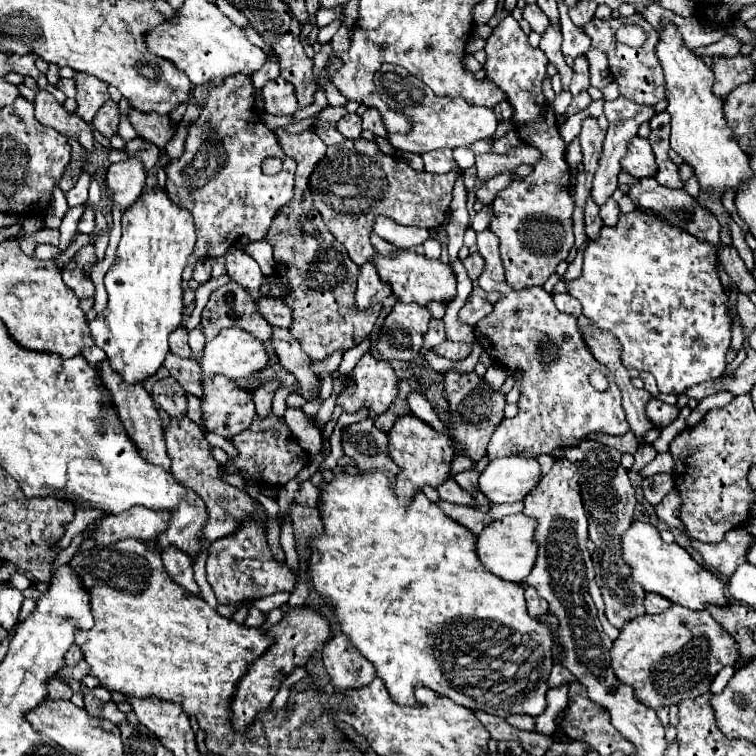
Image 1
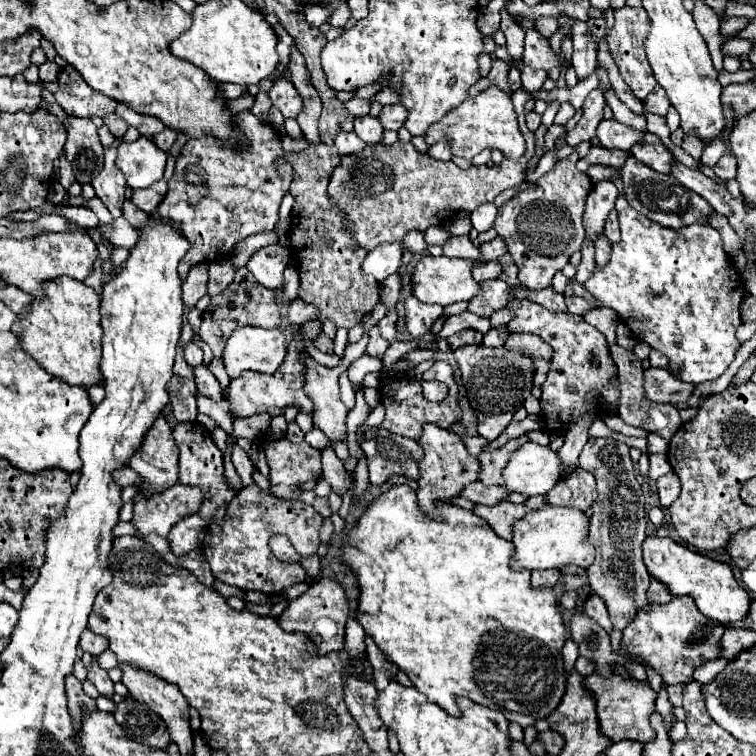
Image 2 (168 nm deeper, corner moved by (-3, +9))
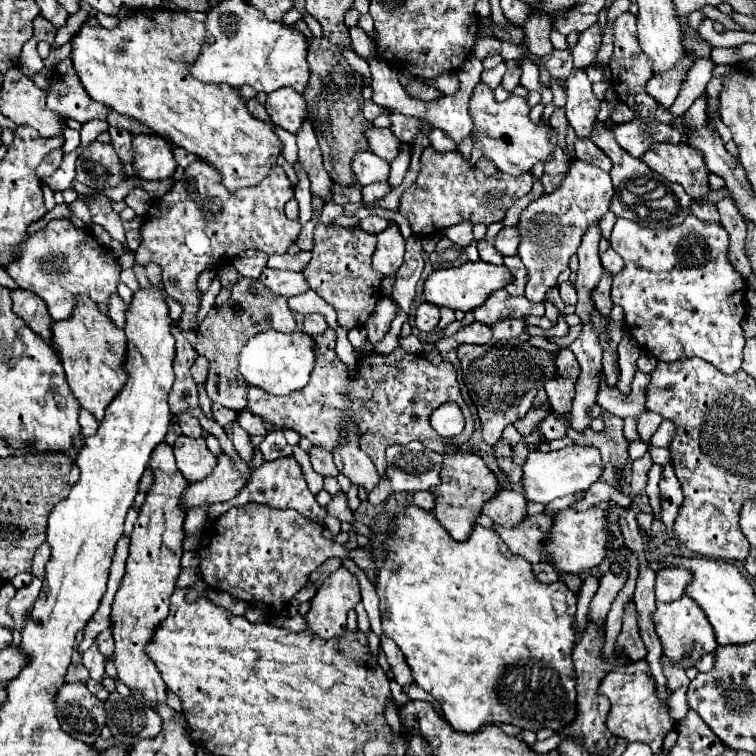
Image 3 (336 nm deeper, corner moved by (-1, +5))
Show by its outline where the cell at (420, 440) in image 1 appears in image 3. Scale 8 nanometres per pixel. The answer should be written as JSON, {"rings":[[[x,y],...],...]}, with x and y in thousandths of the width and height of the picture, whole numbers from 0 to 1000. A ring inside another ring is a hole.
{"rings":[[[593,593],[587,601],[587,614],[585,614],[585,640],[571,646],[577,653],[577,669],[574,669],[574,683],[579,690],[593,701],[593,706],[601,714],[614,714],[624,704],[624,696],[630,693],[630,685],[638,680],[640,664],[651,661],[659,648],[661,638],[659,632],[643,619],[640,608],[630,601],[616,601],[608,593]]]}

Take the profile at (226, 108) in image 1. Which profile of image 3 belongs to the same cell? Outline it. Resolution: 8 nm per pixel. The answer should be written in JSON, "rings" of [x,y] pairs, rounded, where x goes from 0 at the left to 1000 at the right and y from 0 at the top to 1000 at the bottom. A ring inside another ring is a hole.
{"rings":[[[259,212],[251,217],[243,228],[243,235],[235,238],[222,257],[217,257],[204,275],[209,278],[196,278],[190,286],[188,296],[188,323],[180,331],[180,347],[185,352],[193,352],[198,347],[209,349],[214,354],[214,370],[217,370],[217,384],[222,392],[235,397],[241,402],[241,418],[233,426],[241,439],[257,439],[262,434],[262,407],[265,407],[265,384],[259,378],[259,370],[267,357],[272,354],[294,354],[299,347],[312,341],[323,331],[347,331],[354,339],[357,336],[376,336],[386,323],[392,323],[397,312],[397,294],[394,291],[381,291],[376,283],[376,270],[389,262],[389,251],[384,249],[384,238],[378,235],[376,225],[365,217],[357,225],[357,233],[349,235],[341,246],[336,249],[320,249],[320,251],[299,251],[291,228],[286,228],[275,214]]]}

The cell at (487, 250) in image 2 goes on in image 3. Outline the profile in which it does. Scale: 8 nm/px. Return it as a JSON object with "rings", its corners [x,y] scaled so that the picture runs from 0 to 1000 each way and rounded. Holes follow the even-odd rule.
{"rings":[[[672,299],[656,312],[656,328],[664,339],[683,339],[685,323],[688,323],[688,307],[683,304],[683,299]]]}

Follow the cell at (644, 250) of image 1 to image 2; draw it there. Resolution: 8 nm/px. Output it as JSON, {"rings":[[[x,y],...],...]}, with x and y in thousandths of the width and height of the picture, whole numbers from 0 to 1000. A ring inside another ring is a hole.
{"rings":[[[833,272],[817,283],[817,291],[820,291],[820,310],[823,310],[823,315],[820,315],[820,320],[810,323],[807,347],[804,347],[799,354],[788,354],[786,365],[772,376],[772,384],[775,384],[780,392],[786,392],[786,394],[794,399],[794,405],[810,407],[810,410],[825,423],[825,429],[836,437],[836,442],[839,442],[844,450],[849,450],[849,452],[854,452],[860,460],[881,468],[881,471],[886,474],[884,489],[886,489],[894,500],[899,500],[899,503],[905,503],[905,505],[915,505],[915,508],[947,503],[947,500],[966,484],[966,479],[971,476],[974,460],[979,458],[976,450],[974,450],[974,444],[971,444],[971,439],[974,439],[974,434],[979,431],[979,413],[976,413],[976,407],[979,407],[979,399],[981,399],[981,394],[984,394],[981,368],[979,368],[979,362],[974,360],[974,354],[971,354],[968,349],[963,349],[963,339],[960,339],[960,333],[958,333],[958,328],[955,328],[955,315],[952,315],[952,310],[950,310],[950,304],[944,304],[939,296],[915,296],[915,299],[905,299],[905,302],[899,302],[899,304],[878,302],[878,299],[862,294],[860,288],[841,283],[841,278],[833,275]]]}

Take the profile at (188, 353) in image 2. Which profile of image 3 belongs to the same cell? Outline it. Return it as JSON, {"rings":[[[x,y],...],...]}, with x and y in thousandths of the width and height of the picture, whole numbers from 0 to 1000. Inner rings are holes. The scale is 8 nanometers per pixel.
{"rings":[[[265,471],[265,474],[259,476],[259,481],[254,484],[254,500],[257,500],[257,505],[265,511],[265,508],[272,505],[272,497],[275,497],[275,476],[272,476],[270,471]]]}

